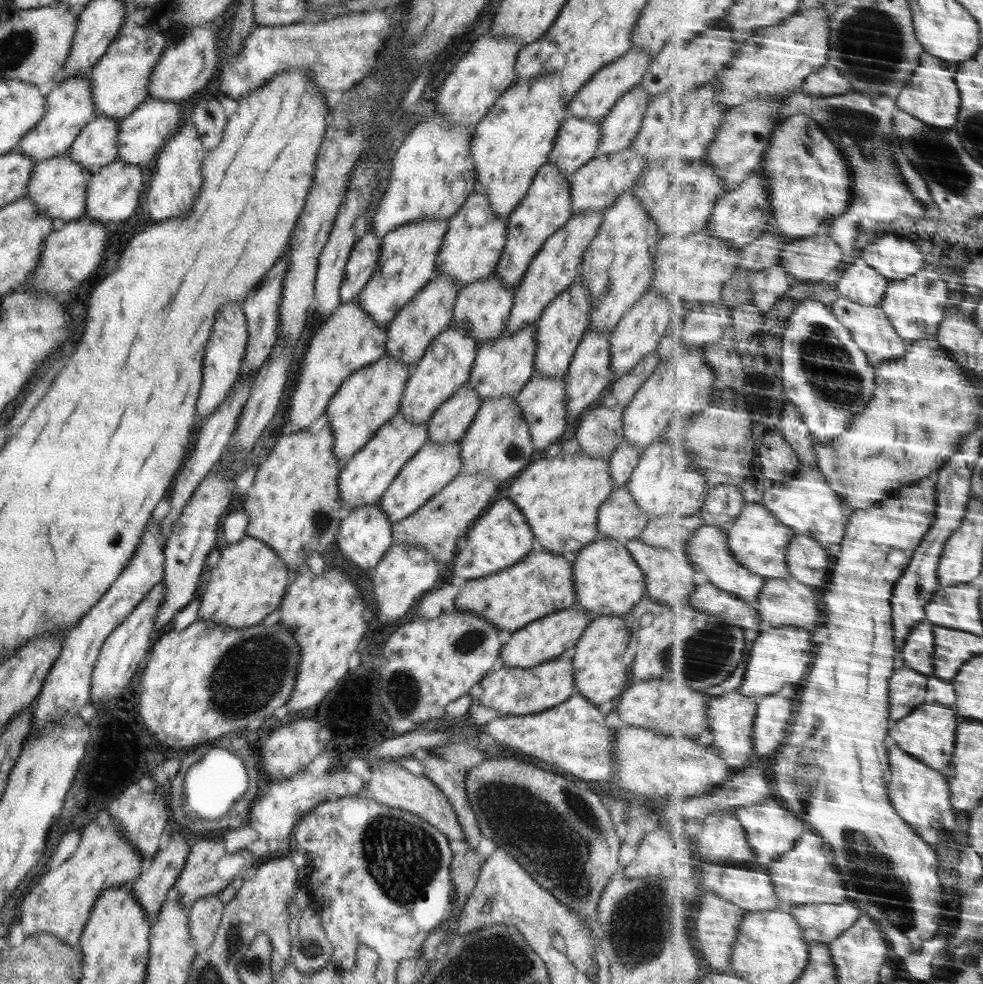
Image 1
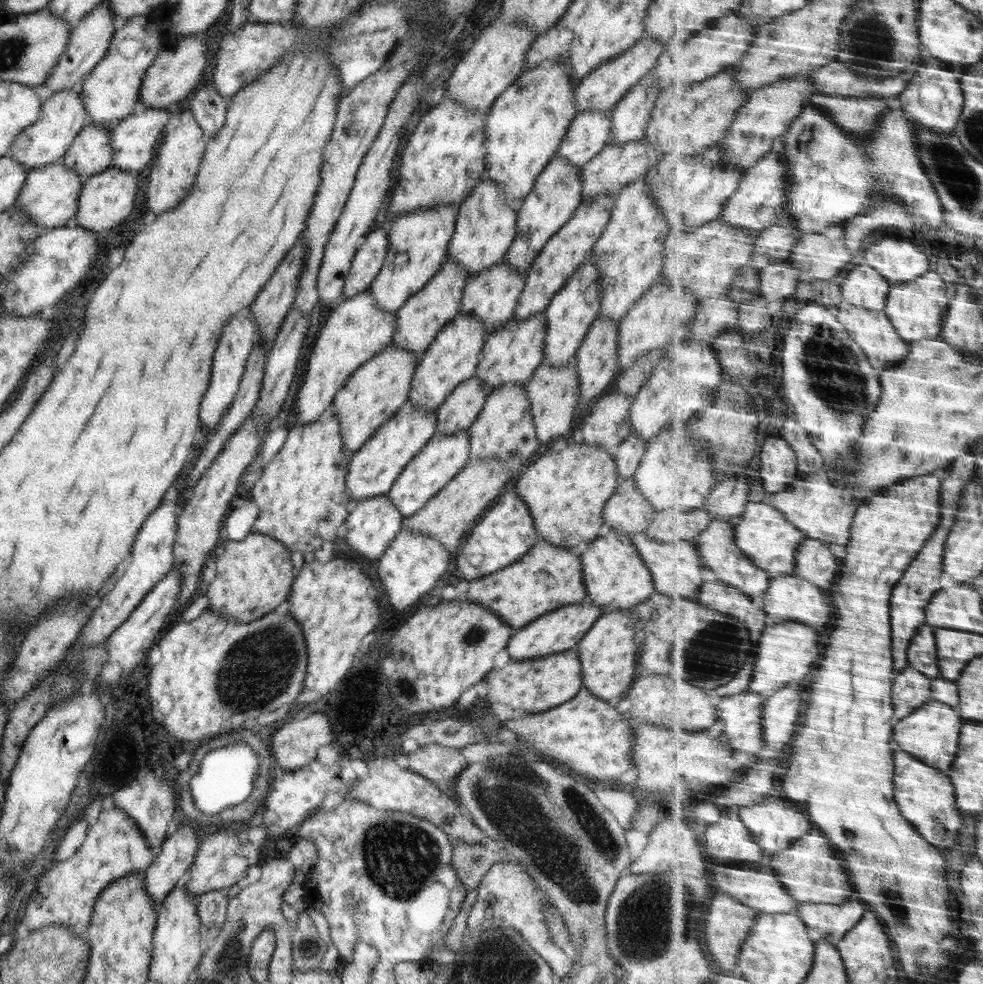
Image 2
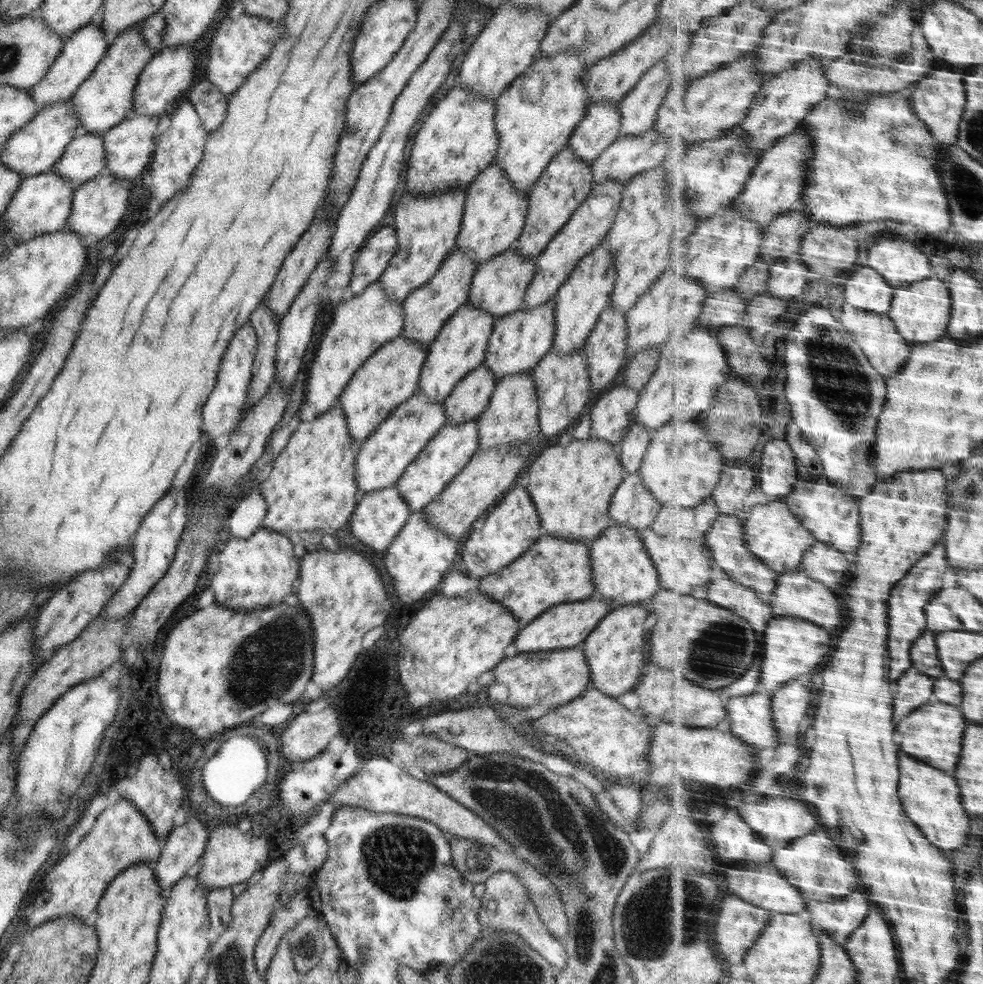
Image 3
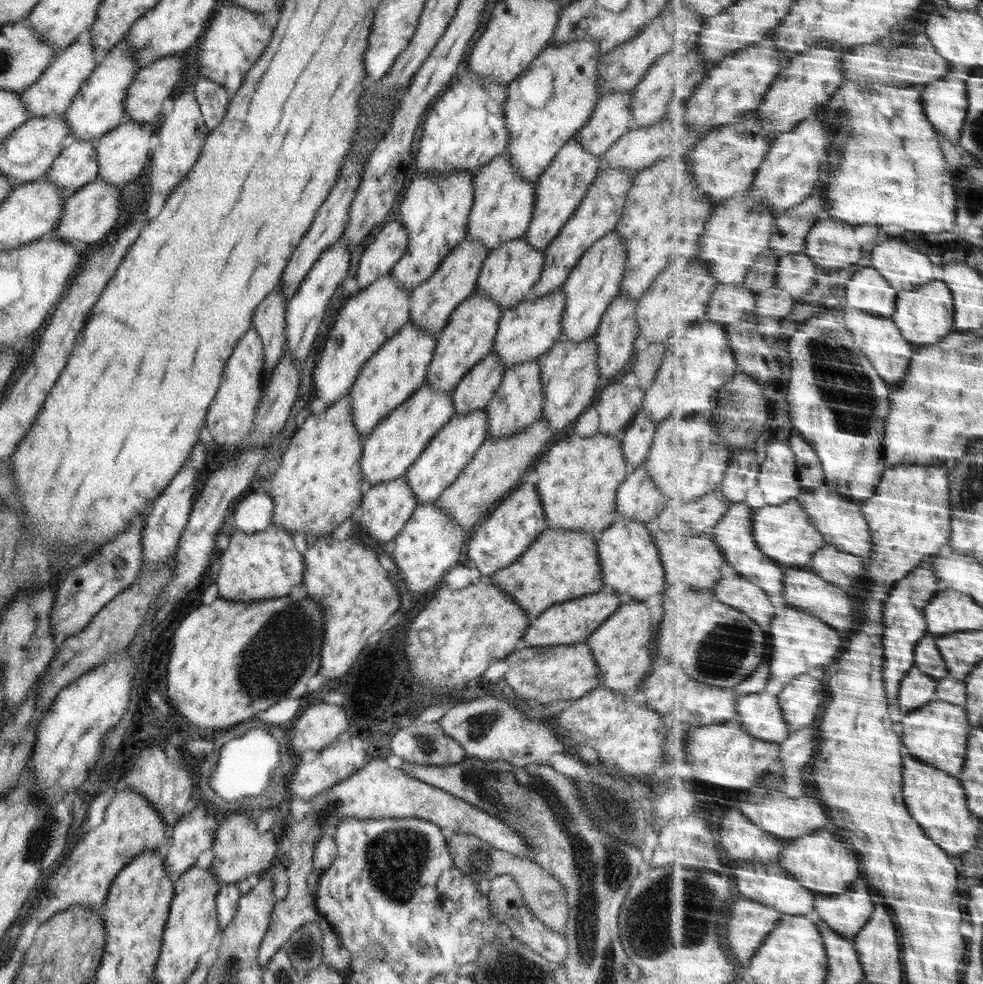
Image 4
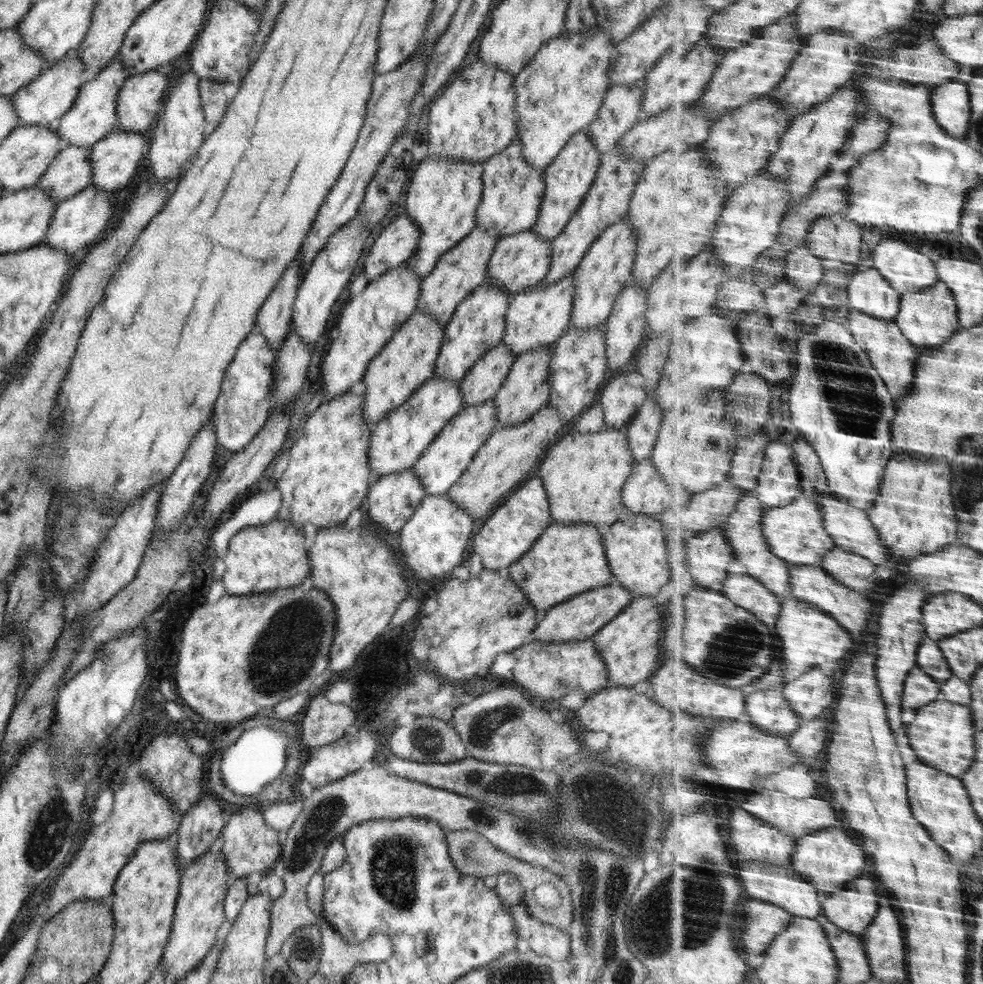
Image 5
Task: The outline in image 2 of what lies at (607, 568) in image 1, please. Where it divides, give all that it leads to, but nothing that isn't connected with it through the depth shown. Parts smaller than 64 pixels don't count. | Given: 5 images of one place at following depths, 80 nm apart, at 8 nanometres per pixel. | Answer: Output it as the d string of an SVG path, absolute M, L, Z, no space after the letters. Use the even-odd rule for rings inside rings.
M605 529L601 536L581 548L580 559L584 567L583 583L588 595L586 603L599 606L603 614L619 609L635 609L635 606L656 592L651 572L630 543L630 535L626 533Z

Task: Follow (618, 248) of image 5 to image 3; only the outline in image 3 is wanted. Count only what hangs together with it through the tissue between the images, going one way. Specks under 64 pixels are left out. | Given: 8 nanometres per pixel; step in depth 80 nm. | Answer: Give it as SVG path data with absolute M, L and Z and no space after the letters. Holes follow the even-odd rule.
M600 244L580 259L569 278L562 283L553 299L556 332L552 352L570 354L583 348L585 340L590 337L598 322L600 313L610 307L611 292L616 280L614 261L614 253Z

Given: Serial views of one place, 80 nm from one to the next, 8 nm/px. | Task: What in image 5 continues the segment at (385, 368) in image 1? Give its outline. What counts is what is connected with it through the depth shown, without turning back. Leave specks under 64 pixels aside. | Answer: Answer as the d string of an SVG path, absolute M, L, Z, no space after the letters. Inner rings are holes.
M415 310L410 318L400 326L394 336L384 345L382 350L370 361L361 378L366 390L363 394L363 417L365 422L374 426L392 409L398 408L410 398L413 392L434 377L434 365L440 352L444 338L441 322L427 312Z

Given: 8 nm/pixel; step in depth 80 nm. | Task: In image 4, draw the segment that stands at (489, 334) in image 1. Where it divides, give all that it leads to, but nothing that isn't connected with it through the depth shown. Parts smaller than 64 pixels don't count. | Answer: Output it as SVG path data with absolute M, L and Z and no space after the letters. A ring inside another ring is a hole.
M524 236L503 242L498 248L491 250L489 256L482 261L474 293L491 298L499 304L501 310L506 310L525 298L532 297L532 290L540 278L544 261L545 250L531 248Z

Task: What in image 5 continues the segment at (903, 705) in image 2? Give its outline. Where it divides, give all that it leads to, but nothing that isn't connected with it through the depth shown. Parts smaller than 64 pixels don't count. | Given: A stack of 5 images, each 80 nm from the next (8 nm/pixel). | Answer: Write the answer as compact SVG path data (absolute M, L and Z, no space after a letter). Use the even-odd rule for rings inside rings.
M914 670L906 682L906 708L922 708L934 702L940 694L940 684L924 670Z

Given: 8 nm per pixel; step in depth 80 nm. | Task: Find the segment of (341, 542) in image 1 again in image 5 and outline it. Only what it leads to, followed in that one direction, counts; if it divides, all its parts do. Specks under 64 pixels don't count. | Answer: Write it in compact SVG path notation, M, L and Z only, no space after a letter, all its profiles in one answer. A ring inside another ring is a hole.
M413 467L402 472L382 475L374 485L368 489L368 496L365 500L366 512L370 516L370 522L376 527L384 528L386 532L398 532L406 525L408 519L420 506L421 500L427 495L420 479L413 471Z

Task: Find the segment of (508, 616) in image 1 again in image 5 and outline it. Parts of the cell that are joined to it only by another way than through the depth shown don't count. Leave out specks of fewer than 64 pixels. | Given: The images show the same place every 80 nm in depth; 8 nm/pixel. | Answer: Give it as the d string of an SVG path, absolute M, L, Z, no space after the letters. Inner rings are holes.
M552 523L545 528L543 534L540 534L530 550L504 573L526 593L530 605L537 614L537 622L540 622L545 612L554 605L614 582L610 563L606 559L603 533L590 523Z

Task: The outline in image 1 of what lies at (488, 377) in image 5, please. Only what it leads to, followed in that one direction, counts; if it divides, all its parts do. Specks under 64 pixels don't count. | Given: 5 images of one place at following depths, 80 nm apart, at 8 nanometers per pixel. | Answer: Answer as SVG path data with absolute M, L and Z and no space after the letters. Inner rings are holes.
M469 386L459 388L427 421L429 440L437 444L461 440L481 402L481 398Z

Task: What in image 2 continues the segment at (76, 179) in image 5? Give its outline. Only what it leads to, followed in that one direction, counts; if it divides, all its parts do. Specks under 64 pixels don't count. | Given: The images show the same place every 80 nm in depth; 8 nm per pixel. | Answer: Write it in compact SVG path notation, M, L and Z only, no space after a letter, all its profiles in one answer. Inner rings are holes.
M90 123L83 126L62 160L81 179L98 174L112 165L111 132L107 126Z

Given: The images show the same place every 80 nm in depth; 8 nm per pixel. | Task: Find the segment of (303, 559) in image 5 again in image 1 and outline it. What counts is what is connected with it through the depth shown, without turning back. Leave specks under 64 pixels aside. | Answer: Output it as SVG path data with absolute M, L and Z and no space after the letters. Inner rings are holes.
M247 535L239 542L228 545L221 556L218 564L210 569L210 581L200 597L198 619L233 629L262 623L282 604L288 588L288 566L270 546Z

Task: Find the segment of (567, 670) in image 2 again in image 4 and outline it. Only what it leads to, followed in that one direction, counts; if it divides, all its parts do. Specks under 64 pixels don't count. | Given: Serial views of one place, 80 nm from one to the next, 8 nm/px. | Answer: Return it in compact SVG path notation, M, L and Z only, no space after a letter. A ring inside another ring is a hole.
M586 642L574 645L554 645L554 646L526 646L517 652L509 653L506 656L508 671L503 676L506 684L512 688L518 698L528 700L531 704L549 705L553 700L569 700L584 696L589 690L600 686L600 671L594 661L590 647Z

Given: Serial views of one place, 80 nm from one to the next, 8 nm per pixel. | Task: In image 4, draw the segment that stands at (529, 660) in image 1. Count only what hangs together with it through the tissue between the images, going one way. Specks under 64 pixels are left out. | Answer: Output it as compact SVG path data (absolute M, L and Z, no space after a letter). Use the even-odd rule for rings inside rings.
M606 588L595 594L586 594L564 603L549 606L528 625L523 634L526 646L574 645L585 640L626 601L624 597Z

